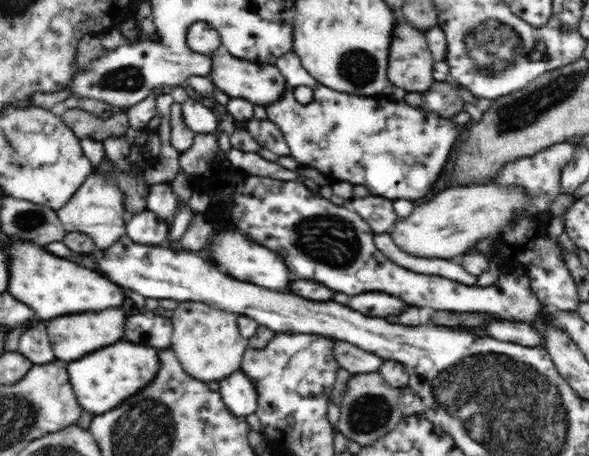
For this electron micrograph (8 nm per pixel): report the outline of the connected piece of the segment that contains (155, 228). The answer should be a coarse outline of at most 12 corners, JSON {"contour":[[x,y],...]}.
{"contour":[[149,210],[133,215],[126,233],[134,243],[164,245],[168,224]]}

